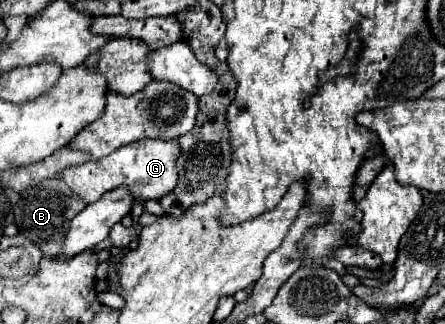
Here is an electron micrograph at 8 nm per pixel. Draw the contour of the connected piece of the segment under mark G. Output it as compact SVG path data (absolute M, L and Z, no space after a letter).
M140 140L128 146L122 146L120 150L112 152L108 158L90 160L80 166L66 168L60 174L60 180L64 180L72 194L76 194L86 204L96 202L102 194L126 186L134 198L134 204L146 202L146 200L160 200L176 186L176 158L180 154L178 140L164 142L164 140Z

